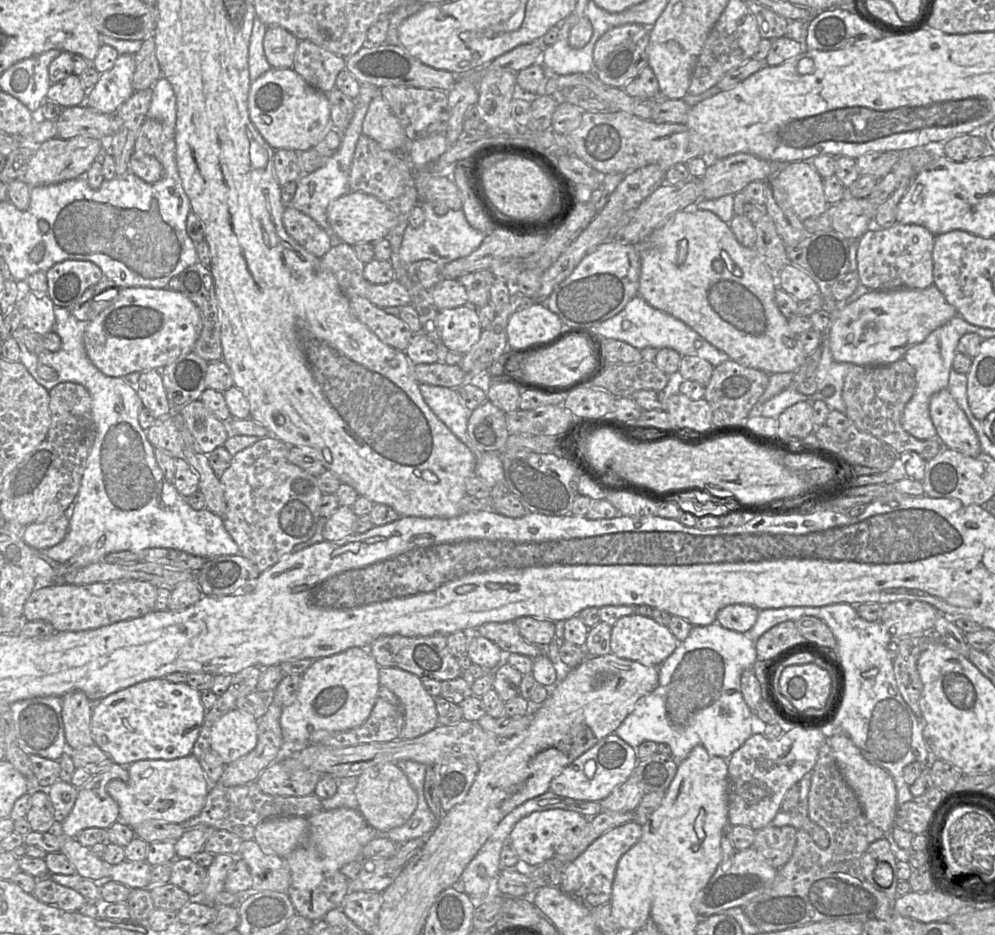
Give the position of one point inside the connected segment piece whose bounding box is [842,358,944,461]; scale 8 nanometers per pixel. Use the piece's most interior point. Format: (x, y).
(875, 397)

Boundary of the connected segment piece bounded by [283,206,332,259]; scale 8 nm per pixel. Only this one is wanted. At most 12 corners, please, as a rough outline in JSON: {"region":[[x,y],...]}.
{"region":[[291,206],[283,224],[299,245],[319,259],[332,247],[327,232]]}

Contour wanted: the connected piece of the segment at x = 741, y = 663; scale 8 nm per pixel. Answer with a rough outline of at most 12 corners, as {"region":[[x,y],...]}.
{"region":[[693,626],[614,734],[729,759],[756,729],[755,641]]}

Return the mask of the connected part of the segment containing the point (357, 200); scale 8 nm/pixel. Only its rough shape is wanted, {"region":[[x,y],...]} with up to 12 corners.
{"region":[[350,191],[327,216],[351,246],[388,238],[395,216],[373,195]]}

